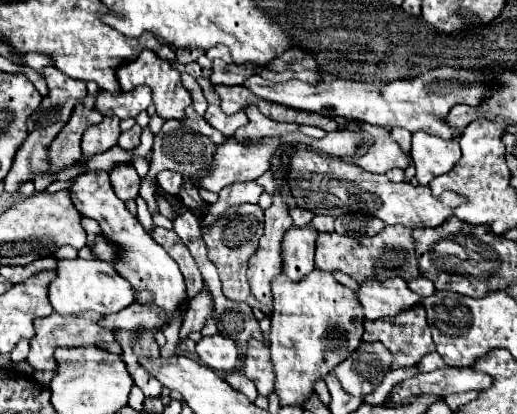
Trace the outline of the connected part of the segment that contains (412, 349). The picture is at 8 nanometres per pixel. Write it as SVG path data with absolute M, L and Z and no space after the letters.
M415 307L415 309L403 311L397 317L385 317L385 319L377 319L377 321L365 319L363 341L367 341L367 343L381 341L391 351L391 355L395 357L395 361L391 363L391 371L399 369L399 367L417 365L425 353L435 351L435 343L431 339L431 329L427 325L427 317L425 317L425 309L423 307Z

